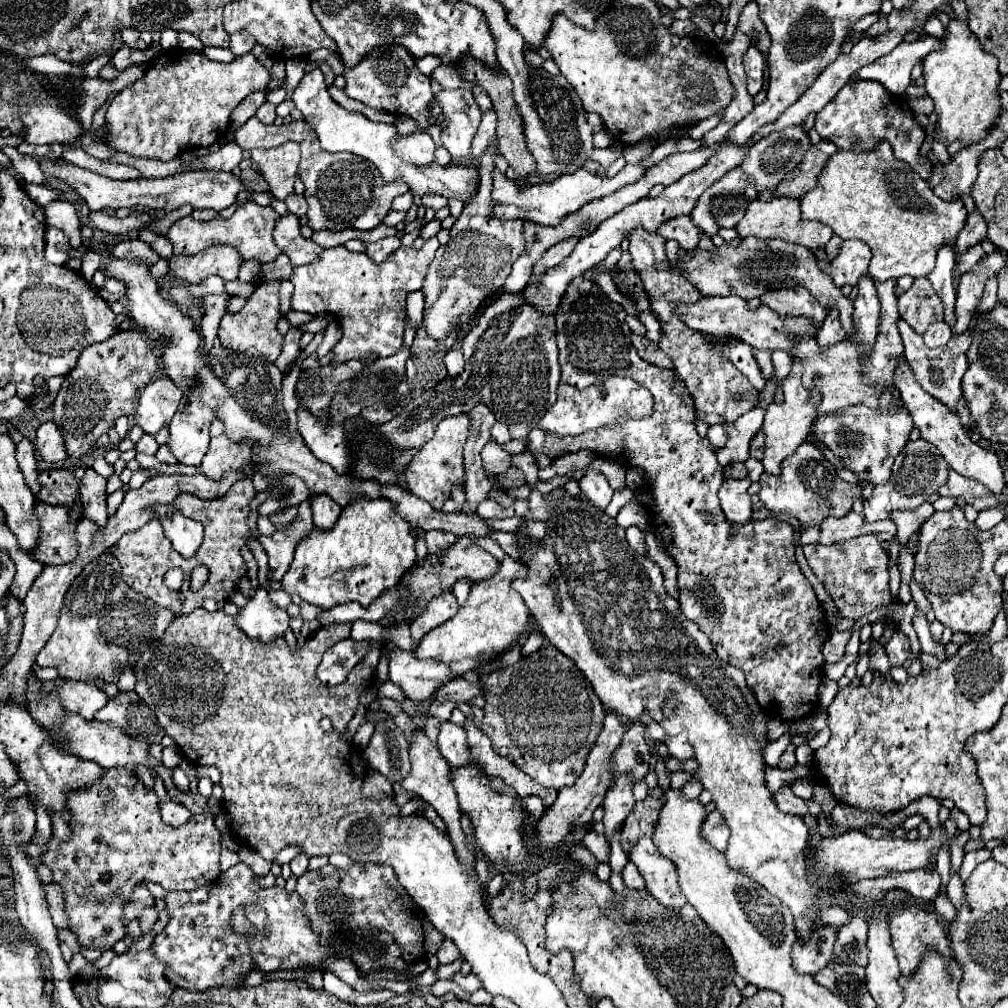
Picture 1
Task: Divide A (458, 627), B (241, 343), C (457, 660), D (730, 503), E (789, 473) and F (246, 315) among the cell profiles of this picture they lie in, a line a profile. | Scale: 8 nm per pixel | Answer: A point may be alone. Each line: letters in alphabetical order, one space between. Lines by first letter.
A C
B F
D
E

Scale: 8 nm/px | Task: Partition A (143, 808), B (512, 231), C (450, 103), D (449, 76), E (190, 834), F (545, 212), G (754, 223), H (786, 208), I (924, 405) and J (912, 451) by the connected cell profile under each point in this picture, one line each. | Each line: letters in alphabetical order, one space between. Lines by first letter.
A E
B
C
D
F
G H
I
J

